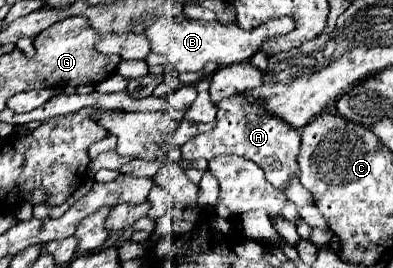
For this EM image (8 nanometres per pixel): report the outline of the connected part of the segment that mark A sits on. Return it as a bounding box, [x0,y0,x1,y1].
[181,94,313,206]

